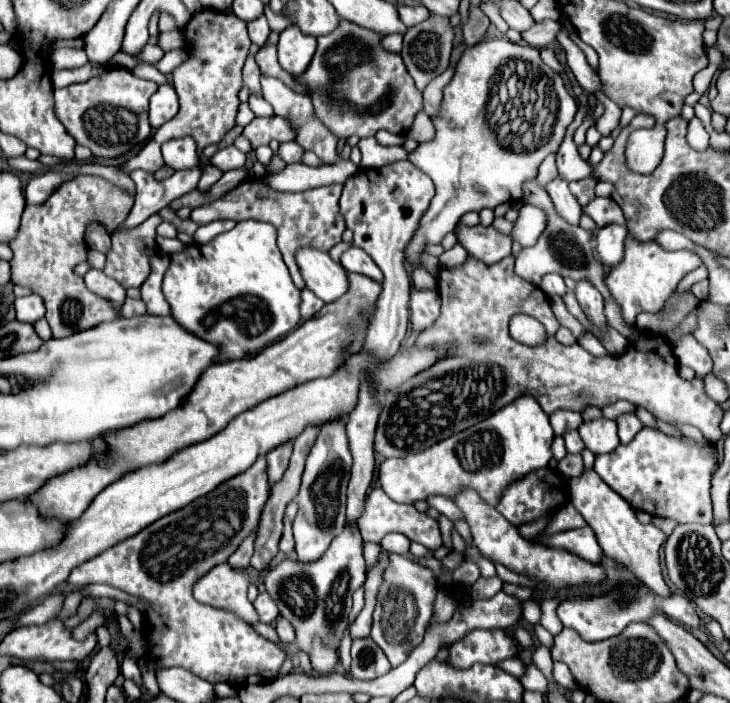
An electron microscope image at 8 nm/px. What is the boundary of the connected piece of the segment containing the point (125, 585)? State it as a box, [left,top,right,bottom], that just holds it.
[68,457,286,687]

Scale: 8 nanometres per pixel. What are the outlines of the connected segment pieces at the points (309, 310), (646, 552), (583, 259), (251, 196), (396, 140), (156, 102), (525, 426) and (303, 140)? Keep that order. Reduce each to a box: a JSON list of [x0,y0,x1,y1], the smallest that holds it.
[[300,289,324,321],[570,471,670,595],[516,179,638,341],[192,179,346,287],[375,130,405,146],[150,83,178,129],[380,395,554,505],[260,75,338,163]]

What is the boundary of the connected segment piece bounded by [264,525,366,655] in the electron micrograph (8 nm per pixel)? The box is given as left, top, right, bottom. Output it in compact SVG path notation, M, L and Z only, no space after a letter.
M346 525L318 561L298 563L296 559L284 559L276 569L266 571L266 591L274 597L280 615L296 629L296 647L302 653L310 655L314 637L320 637L322 643L332 645L332 649L340 647L344 631L348 629L352 593L366 581L362 545L358 527Z

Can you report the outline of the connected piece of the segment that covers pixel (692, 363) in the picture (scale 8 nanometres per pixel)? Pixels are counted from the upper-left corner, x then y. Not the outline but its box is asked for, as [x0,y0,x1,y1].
[674,335,712,379]

